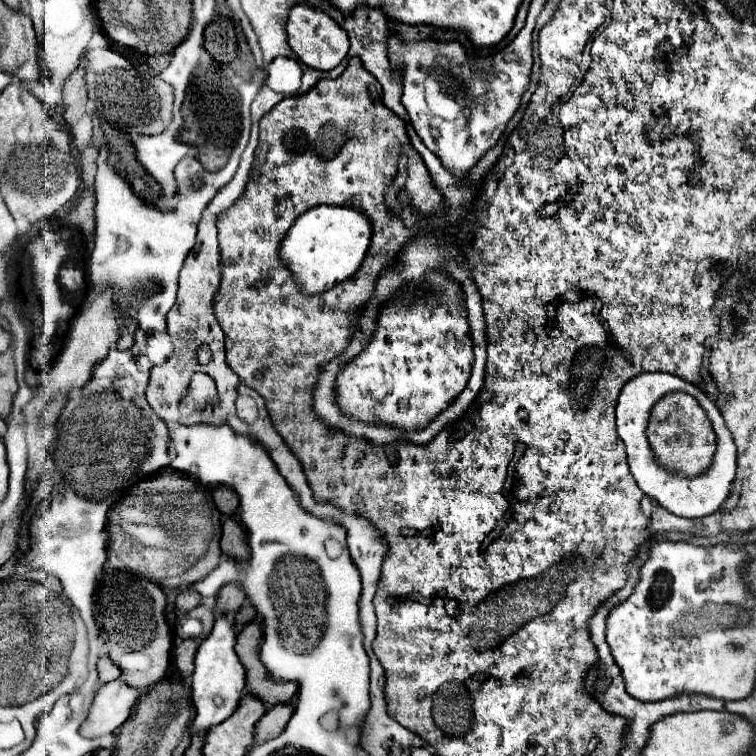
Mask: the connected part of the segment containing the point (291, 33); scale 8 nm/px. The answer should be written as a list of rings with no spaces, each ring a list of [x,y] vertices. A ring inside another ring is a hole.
[[[302,3],[292,7],[292,11],[288,13],[286,33],[288,33],[288,45],[298,55],[298,59],[304,65],[318,71],[334,69],[348,53],[348,35],[342,31],[342,27],[334,19],[326,19],[324,11],[302,5]]]

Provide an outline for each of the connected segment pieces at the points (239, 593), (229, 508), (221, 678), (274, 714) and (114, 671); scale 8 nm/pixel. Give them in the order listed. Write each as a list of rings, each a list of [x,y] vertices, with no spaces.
[[[228,583],[222,587],[222,591],[218,593],[218,599],[216,599],[216,607],[220,613],[236,613],[242,603],[246,601],[246,593],[242,591],[242,587],[238,583]]]
[[[222,485],[222,487],[216,487],[214,489],[212,497],[214,497],[214,503],[216,503],[216,507],[218,507],[218,511],[222,515],[228,515],[228,517],[230,515],[236,515],[238,505],[240,505],[240,499],[238,499],[236,491],[232,491],[230,487]]]
[[[220,615],[214,623],[212,633],[200,643],[196,651],[196,669],[192,675],[192,701],[196,709],[196,717],[192,721],[192,731],[204,735],[212,725],[226,721],[236,709],[246,687],[246,669],[240,663],[234,645],[236,645],[236,623],[232,617]]]
[[[276,703],[274,707],[270,707],[268,713],[256,723],[254,745],[278,737],[286,729],[286,723],[290,721],[292,713],[294,713],[292,703]]]
[[[106,655],[98,661],[98,673],[100,673],[100,683],[114,681],[114,679],[118,679],[118,677],[122,675],[122,673],[120,673],[120,667],[116,667],[116,665],[112,663],[112,659],[106,657]]]

